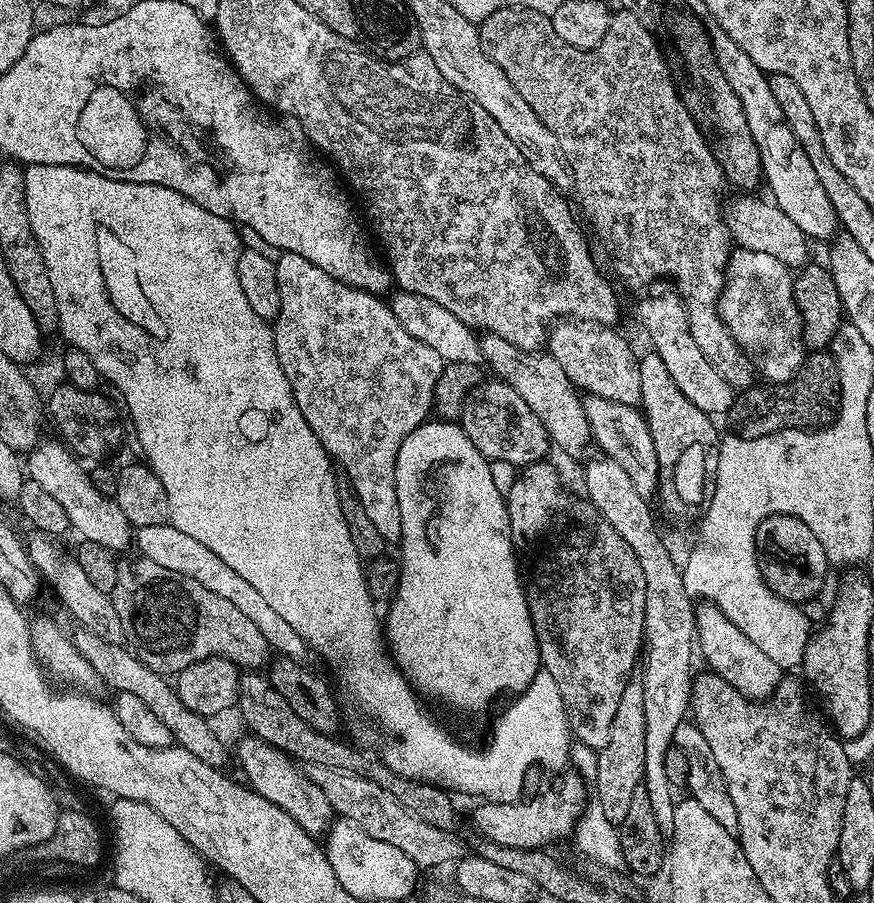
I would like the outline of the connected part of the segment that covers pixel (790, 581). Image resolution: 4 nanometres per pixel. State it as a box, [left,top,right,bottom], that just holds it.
[756,512,828,605]

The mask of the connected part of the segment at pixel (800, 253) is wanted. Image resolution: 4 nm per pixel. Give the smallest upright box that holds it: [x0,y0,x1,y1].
[724,194,810,270]

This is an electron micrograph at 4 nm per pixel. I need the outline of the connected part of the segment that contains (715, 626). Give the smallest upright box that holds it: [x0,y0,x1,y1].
[696,602,782,701]

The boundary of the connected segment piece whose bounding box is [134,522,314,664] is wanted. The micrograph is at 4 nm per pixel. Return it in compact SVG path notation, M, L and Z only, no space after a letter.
M172 523L159 524L158 526L142 526L135 529L134 548L137 548L139 555L145 560L154 562L157 566L162 566L165 570L174 570L174 574L183 574L185 578L191 578L192 581L198 582L205 590L210 590L213 594L218 594L221 598L226 598L226 602L234 602L237 610L242 610L254 626L258 626L258 631L262 633L262 638L266 638L269 649L279 657L285 656L294 662L304 664L308 659L313 659L314 653L308 647L302 634L294 630L294 626L289 626L278 613L246 582L246 578L241 578L218 554L202 546L202 542L190 538L190 534L182 534Z

